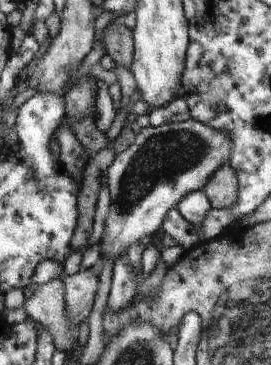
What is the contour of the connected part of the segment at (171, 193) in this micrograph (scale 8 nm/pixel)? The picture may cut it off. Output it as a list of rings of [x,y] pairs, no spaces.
[[[189,119],[157,127],[142,128],[131,146],[115,156],[113,164],[106,170],[111,202],[104,221],[103,237],[99,241],[101,259],[114,262],[135,244],[147,236],[151,238],[159,232],[166,216],[174,210],[191,192],[200,192],[213,175],[231,157],[231,138],[227,132],[219,132],[201,122]]]

